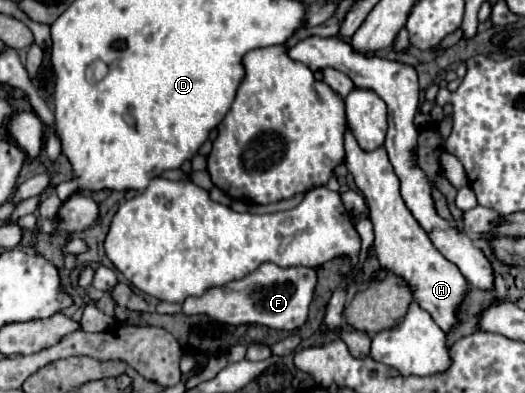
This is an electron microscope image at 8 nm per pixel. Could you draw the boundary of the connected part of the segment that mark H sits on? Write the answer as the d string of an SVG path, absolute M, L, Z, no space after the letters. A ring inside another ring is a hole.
M348 127L344 133L344 149L346 159L344 165L352 173L358 189L362 191L368 209L370 209L370 221L374 225L374 251L380 261L380 265L408 281L408 285L414 291L414 297L418 305L430 313L434 323L444 331L452 331L458 323L458 309L462 307L462 301L470 293L468 281L462 277L458 267L450 263L430 241L430 237L424 233L424 229L418 225L418 221L412 217L412 213L406 209L402 197L400 197L400 181L388 161L388 153L384 147L378 147L376 151L364 151L352 129Z

